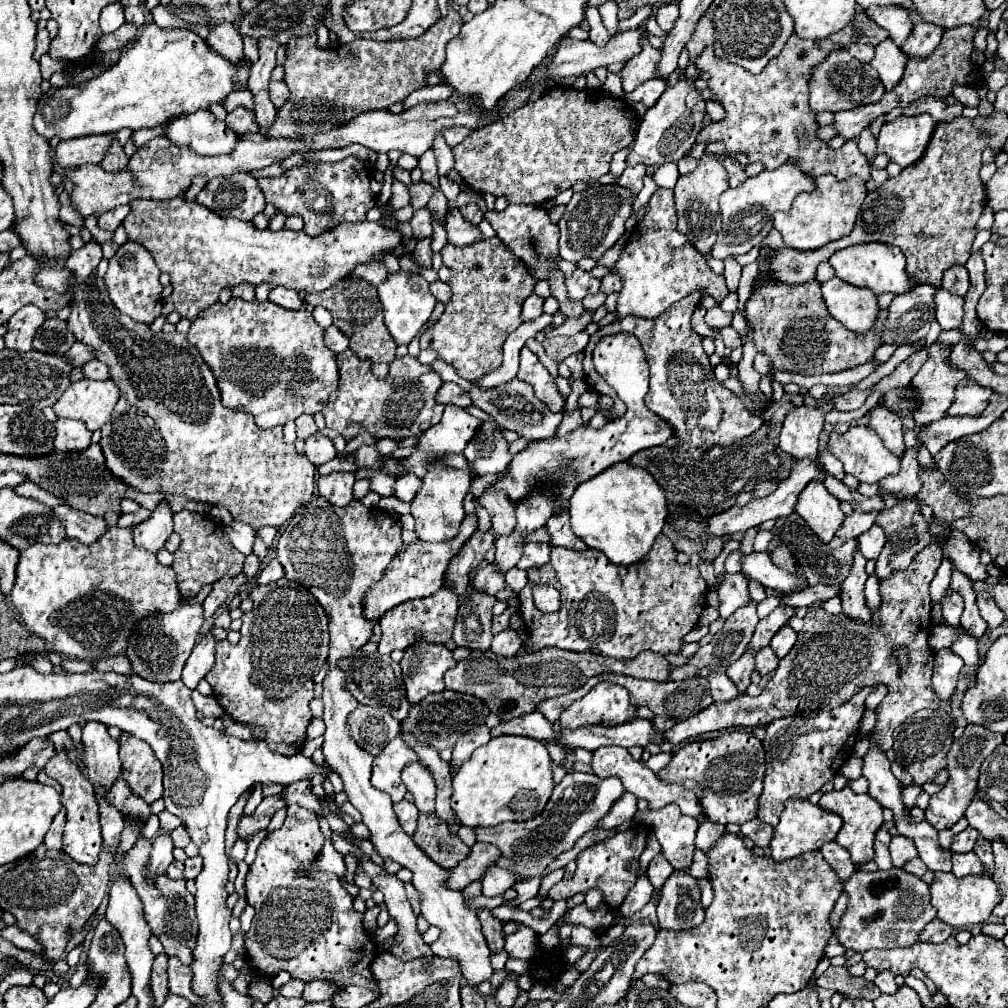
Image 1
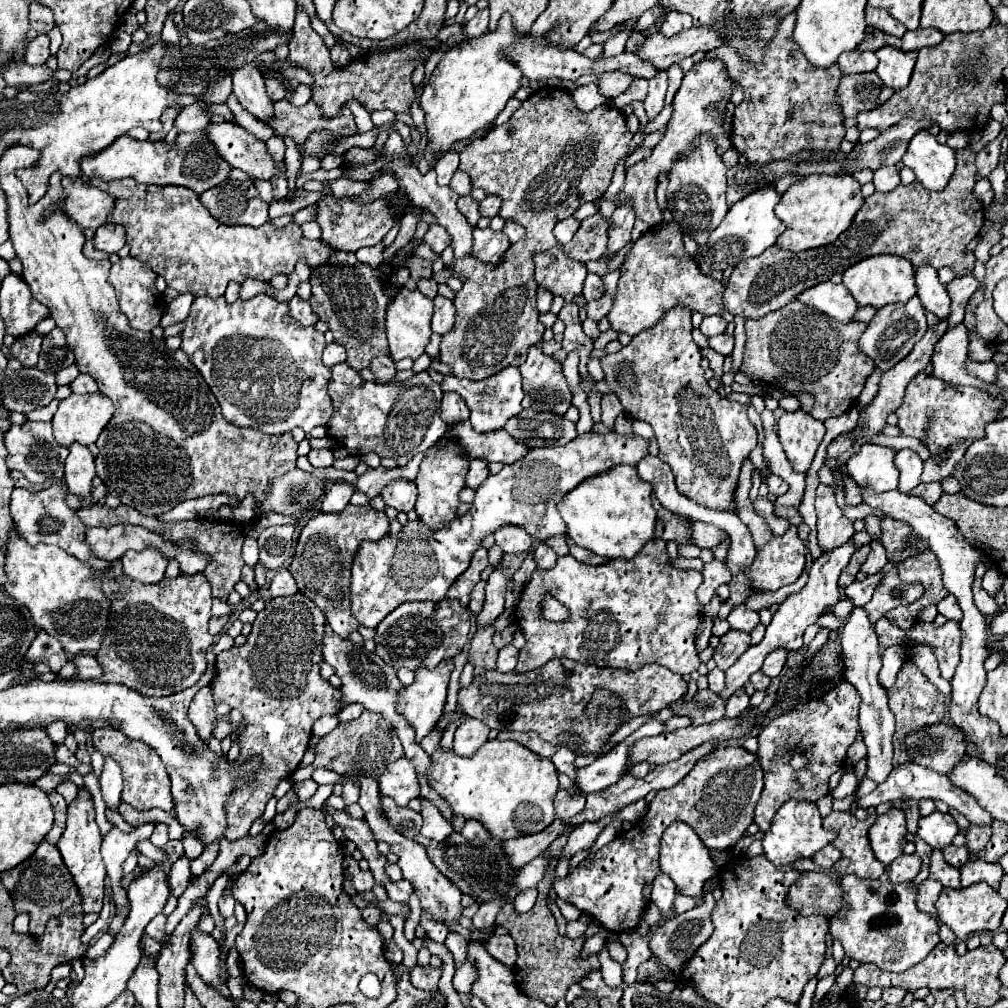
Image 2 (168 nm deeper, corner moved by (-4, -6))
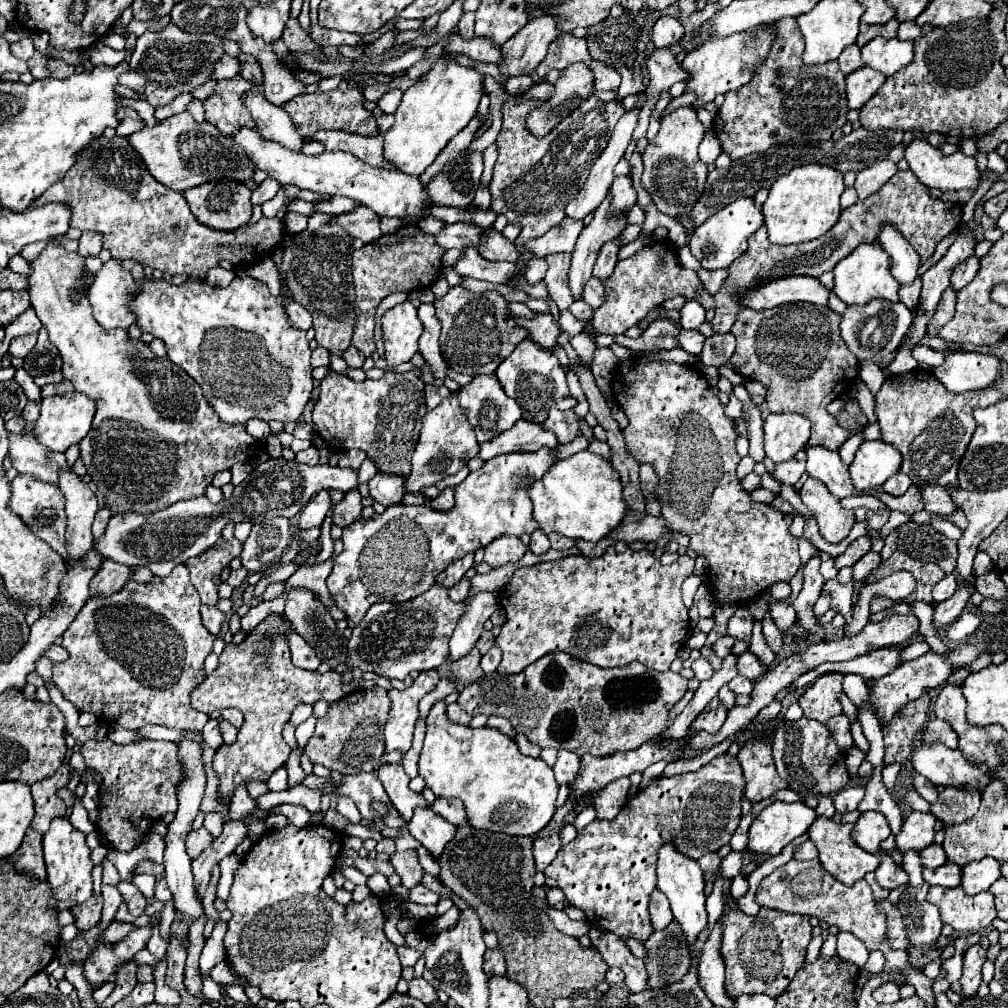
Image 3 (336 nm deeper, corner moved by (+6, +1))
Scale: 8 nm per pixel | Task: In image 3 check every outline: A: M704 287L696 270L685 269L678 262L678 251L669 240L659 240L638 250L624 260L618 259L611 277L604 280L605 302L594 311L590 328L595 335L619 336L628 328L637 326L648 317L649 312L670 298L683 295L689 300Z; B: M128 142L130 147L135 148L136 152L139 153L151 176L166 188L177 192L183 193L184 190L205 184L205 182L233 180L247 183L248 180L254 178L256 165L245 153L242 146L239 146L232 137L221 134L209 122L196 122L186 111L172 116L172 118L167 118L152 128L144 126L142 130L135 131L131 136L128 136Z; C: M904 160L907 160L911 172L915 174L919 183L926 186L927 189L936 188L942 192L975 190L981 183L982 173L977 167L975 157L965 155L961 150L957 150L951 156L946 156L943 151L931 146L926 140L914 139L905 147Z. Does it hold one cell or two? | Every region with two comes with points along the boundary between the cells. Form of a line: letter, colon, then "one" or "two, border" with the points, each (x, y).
A: one
B: one
C: one

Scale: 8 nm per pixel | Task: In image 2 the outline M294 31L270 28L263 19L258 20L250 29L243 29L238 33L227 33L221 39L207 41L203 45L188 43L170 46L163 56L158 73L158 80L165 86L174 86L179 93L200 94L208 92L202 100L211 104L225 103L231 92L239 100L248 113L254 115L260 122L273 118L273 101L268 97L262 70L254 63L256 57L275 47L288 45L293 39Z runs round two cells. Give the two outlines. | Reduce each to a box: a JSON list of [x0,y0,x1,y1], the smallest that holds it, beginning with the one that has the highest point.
[[158,19,294,104],[232,62,273,122]]

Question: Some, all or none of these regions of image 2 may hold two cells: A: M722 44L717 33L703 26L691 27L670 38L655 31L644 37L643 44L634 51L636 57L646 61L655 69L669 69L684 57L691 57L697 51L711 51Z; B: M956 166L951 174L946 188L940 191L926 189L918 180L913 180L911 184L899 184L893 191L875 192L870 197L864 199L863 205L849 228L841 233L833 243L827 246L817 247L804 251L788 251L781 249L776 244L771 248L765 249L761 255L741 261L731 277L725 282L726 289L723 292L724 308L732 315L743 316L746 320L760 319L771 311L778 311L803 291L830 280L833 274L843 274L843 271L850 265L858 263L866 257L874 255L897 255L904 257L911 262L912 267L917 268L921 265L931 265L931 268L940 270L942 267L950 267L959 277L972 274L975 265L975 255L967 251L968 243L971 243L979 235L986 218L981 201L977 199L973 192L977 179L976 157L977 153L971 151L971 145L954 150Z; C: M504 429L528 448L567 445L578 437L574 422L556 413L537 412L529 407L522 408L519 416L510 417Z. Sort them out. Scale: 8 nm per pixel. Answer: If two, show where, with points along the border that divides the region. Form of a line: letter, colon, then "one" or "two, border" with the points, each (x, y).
A: one
B: one
C: one

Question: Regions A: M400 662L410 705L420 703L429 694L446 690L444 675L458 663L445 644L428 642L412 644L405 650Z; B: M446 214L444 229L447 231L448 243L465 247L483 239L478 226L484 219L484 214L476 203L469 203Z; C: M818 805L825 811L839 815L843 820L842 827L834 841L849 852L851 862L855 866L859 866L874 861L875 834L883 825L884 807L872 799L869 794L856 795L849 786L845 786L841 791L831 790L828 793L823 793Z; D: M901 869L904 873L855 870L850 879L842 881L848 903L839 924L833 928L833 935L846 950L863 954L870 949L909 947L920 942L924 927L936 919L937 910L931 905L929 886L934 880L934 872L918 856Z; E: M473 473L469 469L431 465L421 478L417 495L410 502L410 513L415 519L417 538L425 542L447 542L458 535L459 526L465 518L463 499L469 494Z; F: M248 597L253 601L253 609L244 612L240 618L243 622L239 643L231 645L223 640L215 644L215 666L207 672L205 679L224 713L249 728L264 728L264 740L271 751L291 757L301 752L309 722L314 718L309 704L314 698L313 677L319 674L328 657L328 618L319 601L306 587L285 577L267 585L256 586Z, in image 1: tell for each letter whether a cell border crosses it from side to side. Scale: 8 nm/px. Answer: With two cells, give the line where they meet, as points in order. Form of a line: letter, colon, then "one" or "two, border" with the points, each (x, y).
A: one
B: two, border (459, 208), (458, 211), (467, 221), (478, 225)
C: one
D: two, border (904, 872), (914, 874), (928, 885)
E: one
F: one

